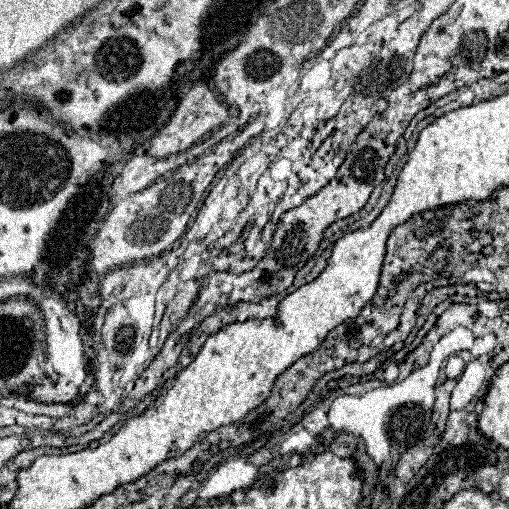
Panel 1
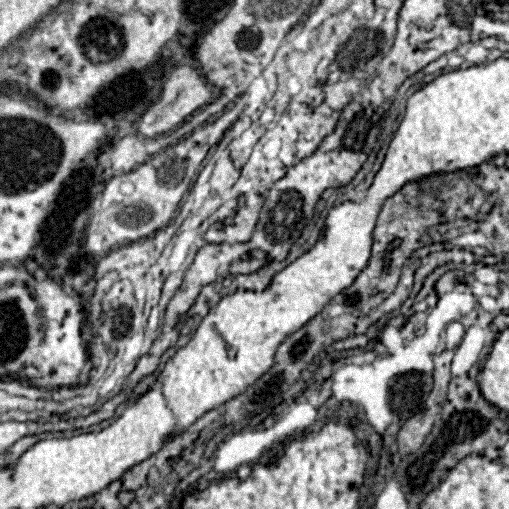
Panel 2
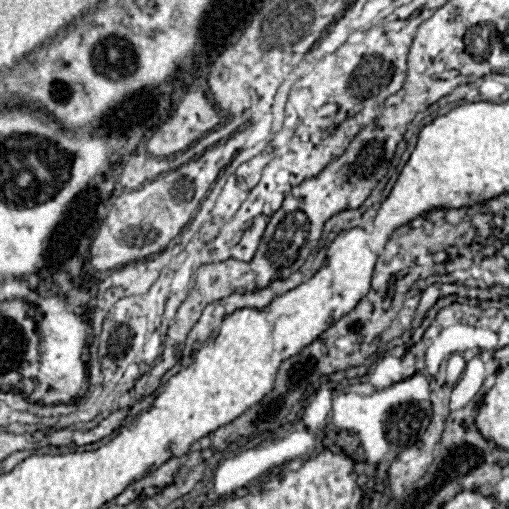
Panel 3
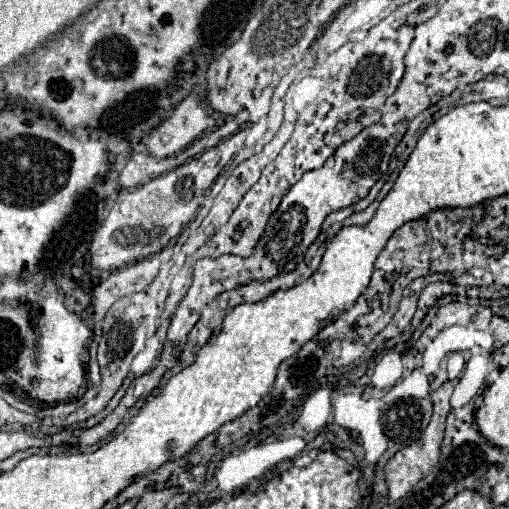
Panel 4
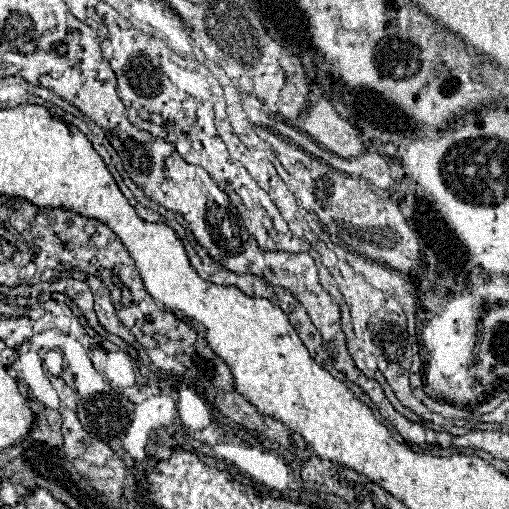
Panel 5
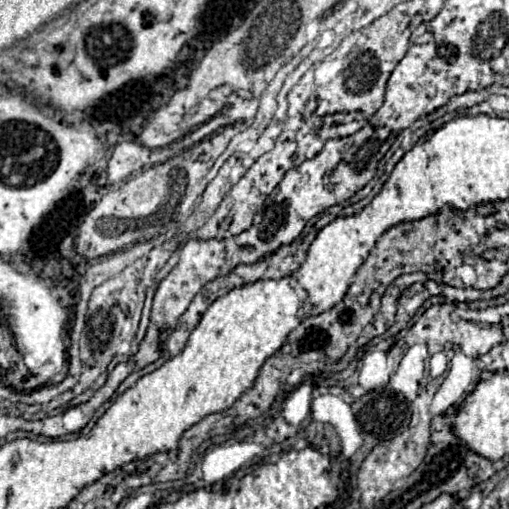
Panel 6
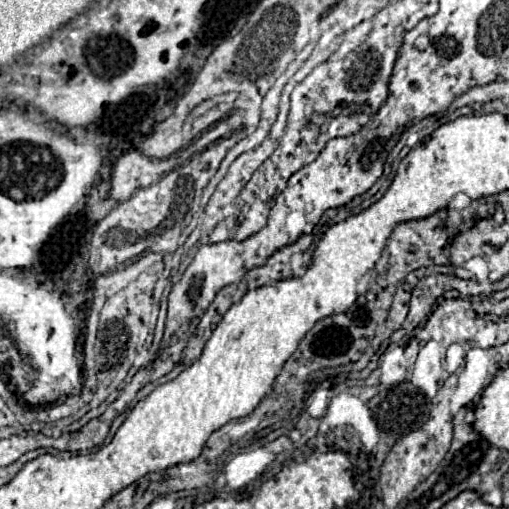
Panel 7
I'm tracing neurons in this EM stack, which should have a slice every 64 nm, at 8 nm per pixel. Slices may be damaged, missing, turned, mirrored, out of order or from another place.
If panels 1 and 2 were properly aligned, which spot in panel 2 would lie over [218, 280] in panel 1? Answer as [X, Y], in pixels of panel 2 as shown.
[214, 257]

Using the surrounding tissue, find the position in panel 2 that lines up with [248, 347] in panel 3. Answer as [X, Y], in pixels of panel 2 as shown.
[247, 323]

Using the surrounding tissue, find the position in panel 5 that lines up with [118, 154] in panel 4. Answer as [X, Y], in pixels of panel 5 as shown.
[390, 154]

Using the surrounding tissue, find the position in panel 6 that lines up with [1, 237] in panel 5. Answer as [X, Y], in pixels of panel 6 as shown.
[496, 244]

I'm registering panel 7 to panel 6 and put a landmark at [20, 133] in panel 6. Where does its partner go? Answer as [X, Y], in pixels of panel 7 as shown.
[26, 149]

